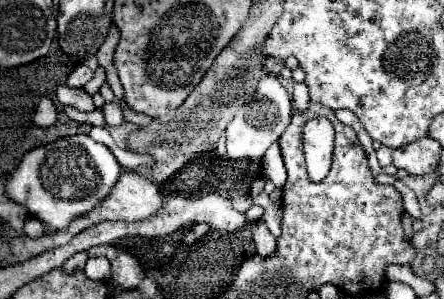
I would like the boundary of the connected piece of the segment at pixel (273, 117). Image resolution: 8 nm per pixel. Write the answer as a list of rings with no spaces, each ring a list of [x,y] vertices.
[[[273,74],[263,76],[257,82],[255,94],[251,96],[251,100],[239,108],[237,116],[227,126],[227,158],[229,160],[239,160],[239,158],[261,160],[263,154],[267,152],[267,148],[273,142],[277,142],[281,138],[281,134],[285,132],[285,128],[289,126],[291,112],[293,112],[291,98],[289,98],[287,90],[283,88],[283,84],[279,82],[279,78]]]

